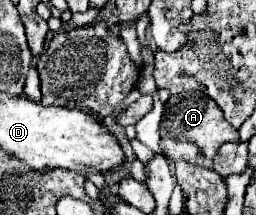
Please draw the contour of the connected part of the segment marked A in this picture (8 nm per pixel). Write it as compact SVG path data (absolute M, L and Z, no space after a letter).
M199 90L175 94L165 102L161 136L173 138L173 140L179 140L179 142L193 142L203 150L205 156L215 156L215 152L219 150L221 144L239 140L239 132L225 120L223 110L217 106L217 102L211 100L205 92L199 92Z

